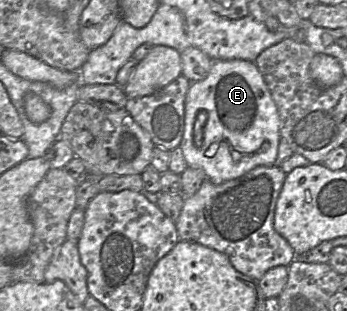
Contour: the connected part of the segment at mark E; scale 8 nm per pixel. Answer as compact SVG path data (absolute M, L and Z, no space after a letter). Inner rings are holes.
M217 60L213 62L207 77L192 82L185 99L184 132L179 147L188 167L201 169L206 179L214 184L236 179L257 166L271 166L277 161L280 136L280 117L277 106L253 61ZM200 110L207 112L203 130L202 145L197 147L193 141L194 121Z

